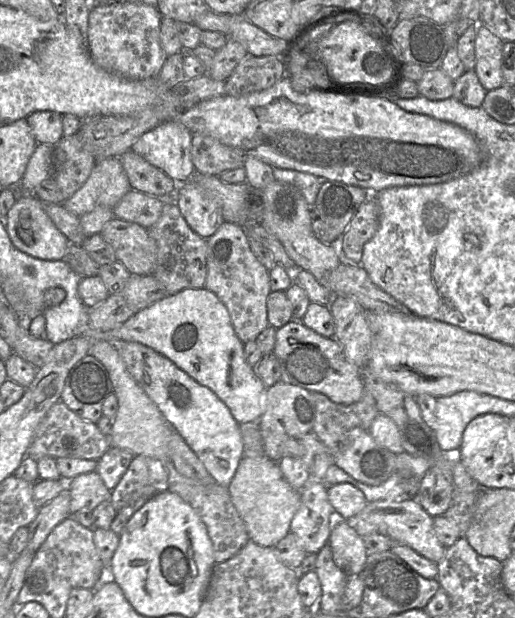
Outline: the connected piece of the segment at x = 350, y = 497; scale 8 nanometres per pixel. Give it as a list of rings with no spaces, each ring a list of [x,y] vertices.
[[[349,483],[329,486],[327,498],[335,517],[343,521],[357,515],[367,503],[364,494]]]

